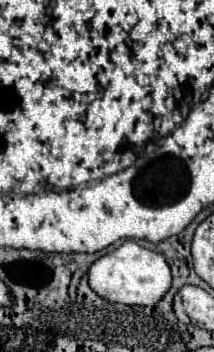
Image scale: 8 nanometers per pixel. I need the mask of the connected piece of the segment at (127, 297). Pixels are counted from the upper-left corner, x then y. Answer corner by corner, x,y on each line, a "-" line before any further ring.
124,241
116,251
94,261
88,271
88,277
92,291
96,291
100,297
124,305
142,305
142,307
158,303
158,299
166,295
172,283
172,273
164,255
140,247
134,241

